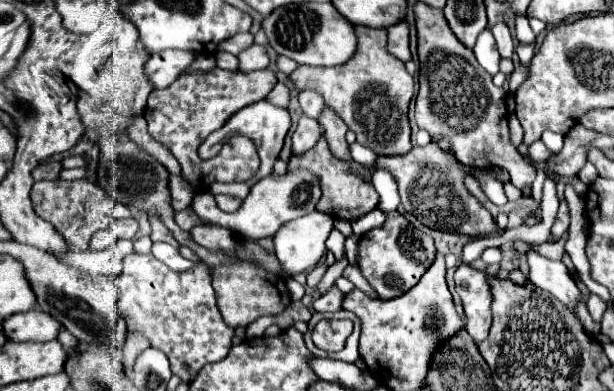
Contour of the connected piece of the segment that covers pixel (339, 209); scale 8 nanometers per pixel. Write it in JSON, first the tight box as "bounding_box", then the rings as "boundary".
{"bounding_box":[288,136,378,222],"boundary":[[[320,136],[316,146],[312,150],[308,150],[304,156],[292,156],[288,162],[288,168],[292,168],[292,170],[306,168],[318,176],[318,182],[322,188],[322,198],[316,204],[316,210],[320,210],[324,214],[352,222],[352,220],[368,214],[370,210],[374,210],[378,206],[378,196],[376,196],[376,190],[372,188],[372,184],[360,176],[352,176],[352,172],[348,172],[348,166],[330,154],[324,136]]]}

